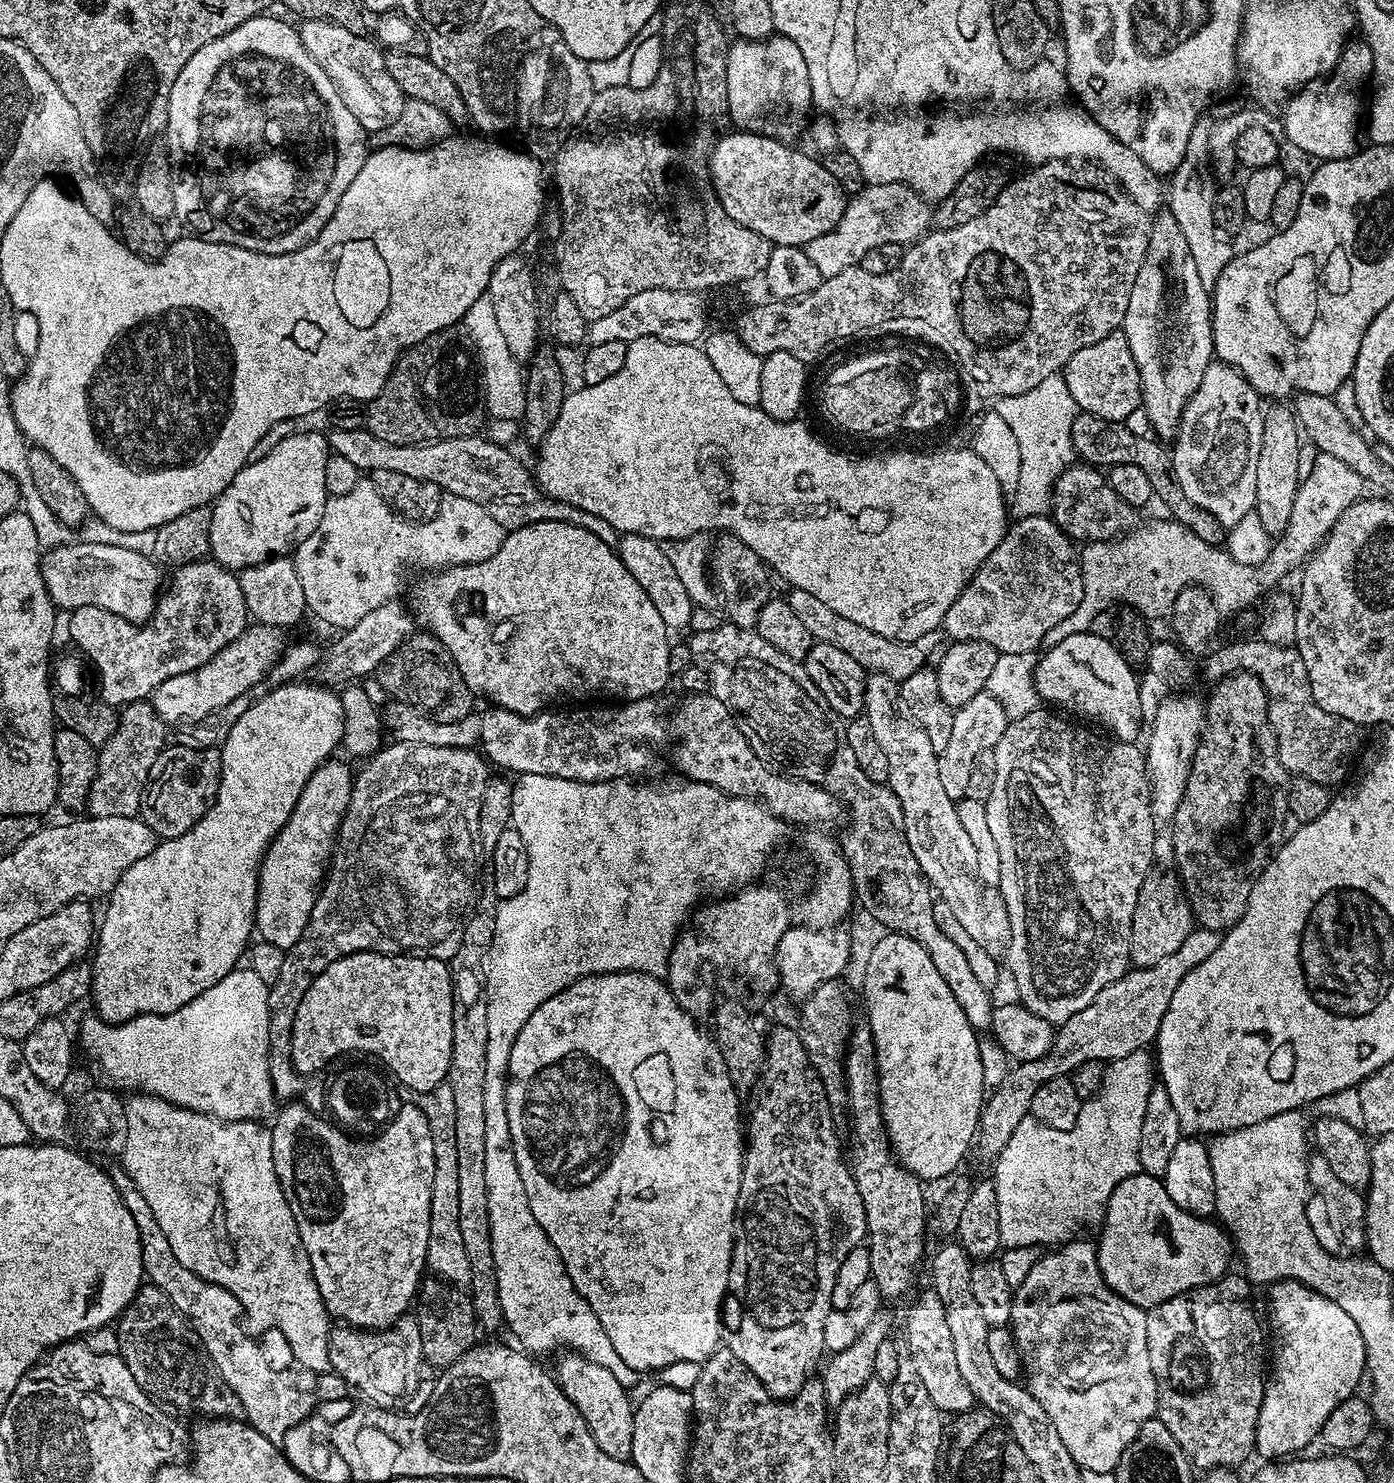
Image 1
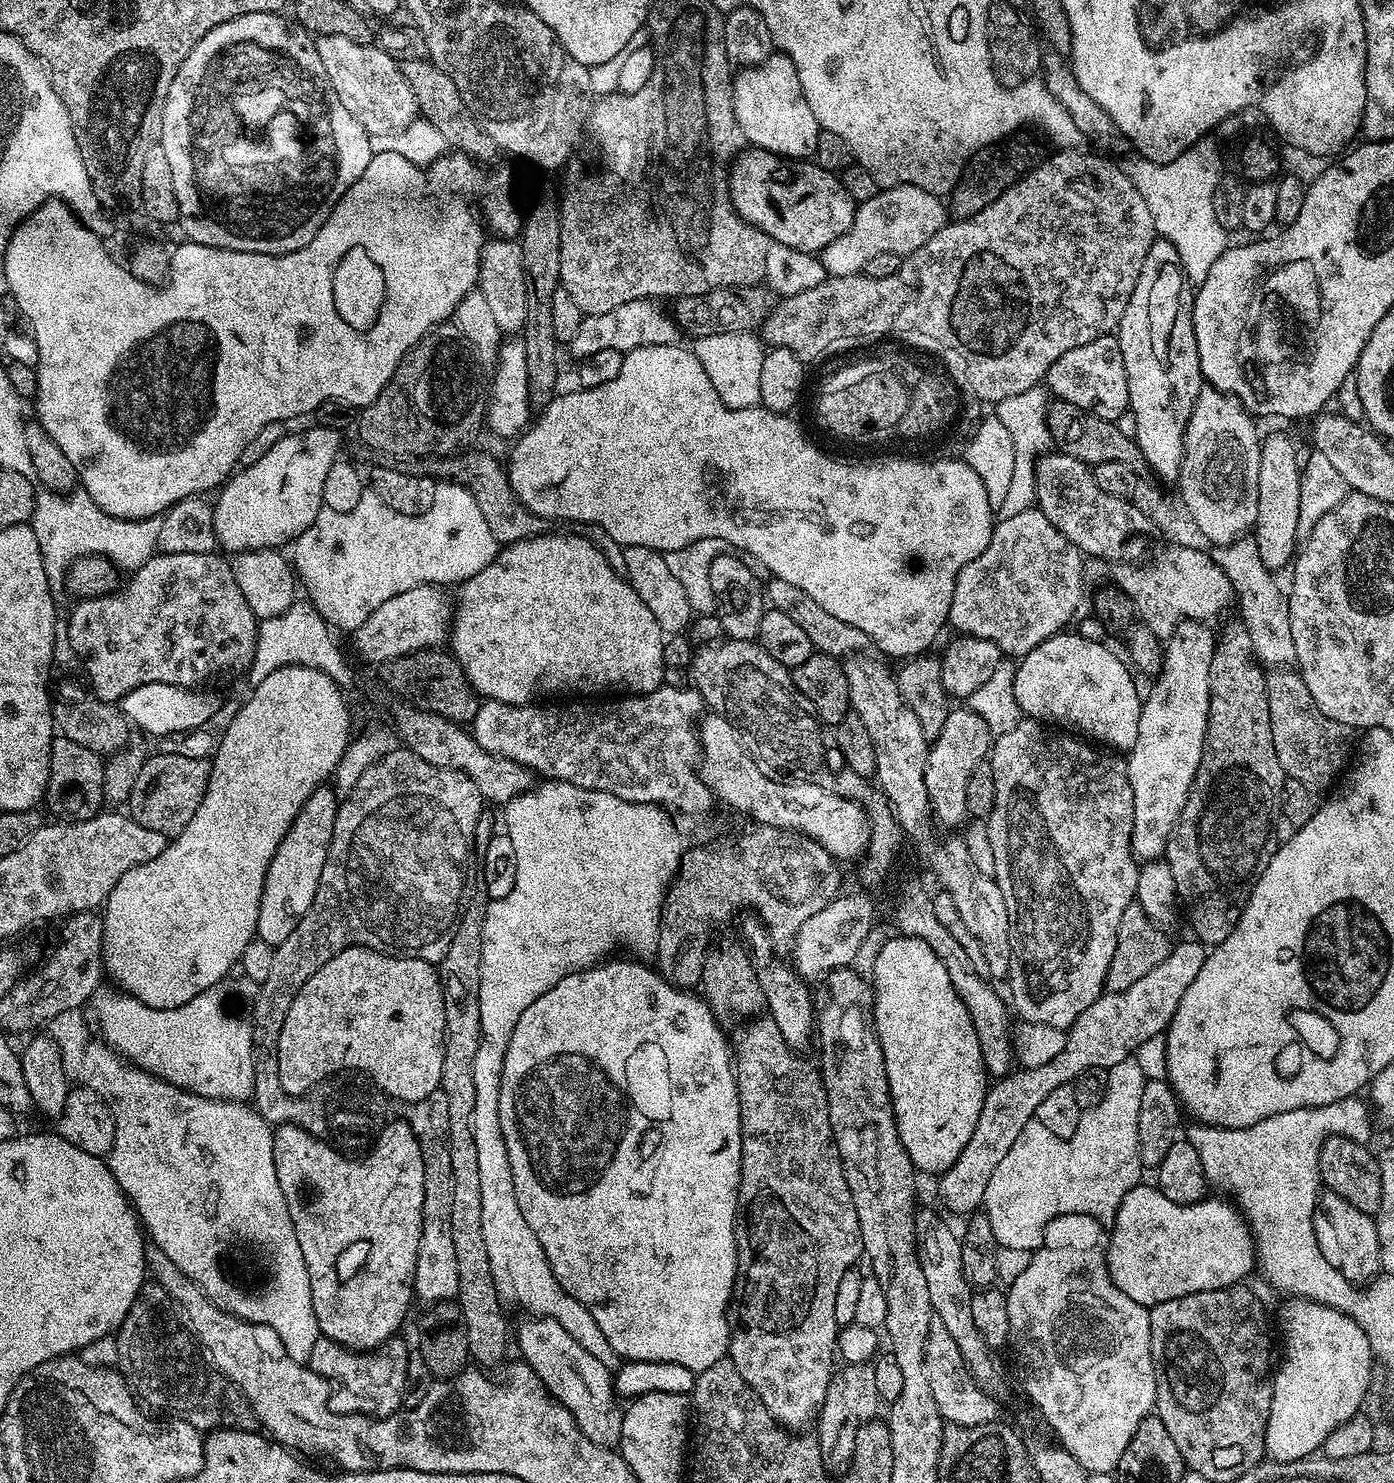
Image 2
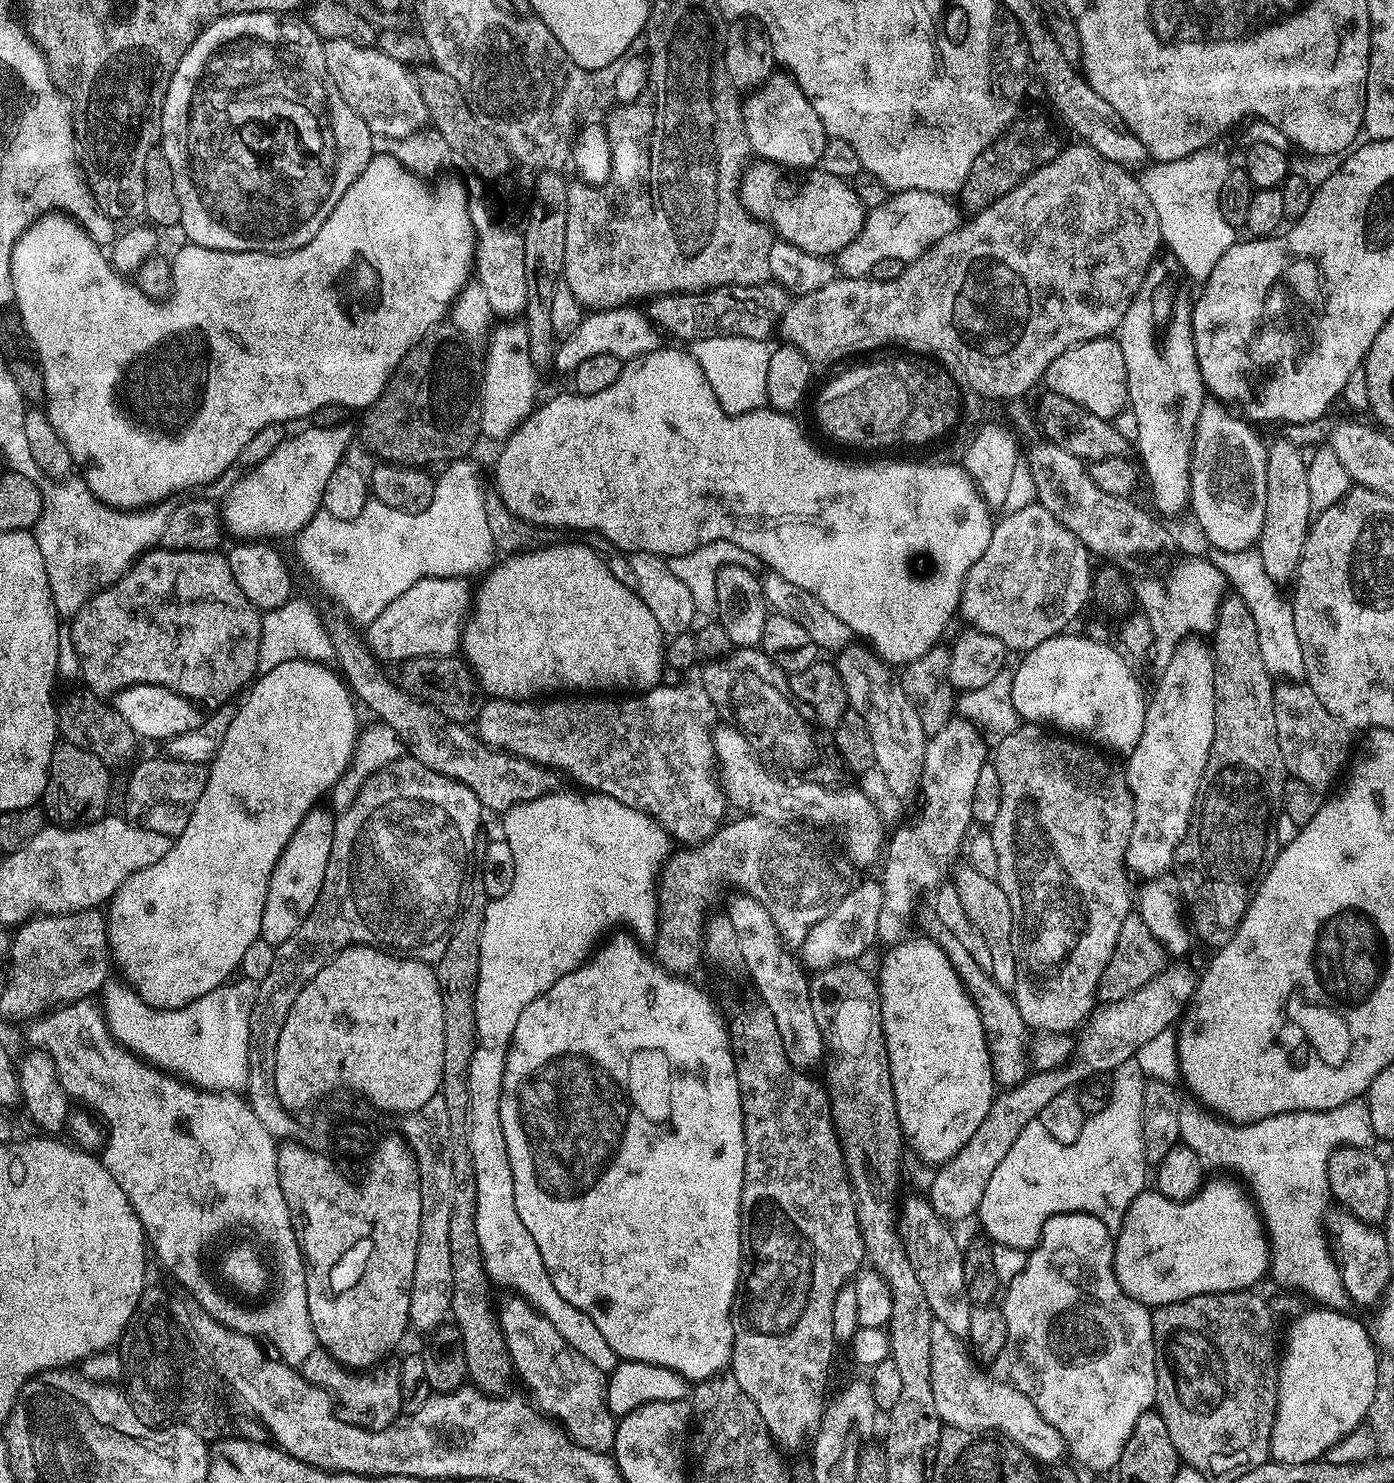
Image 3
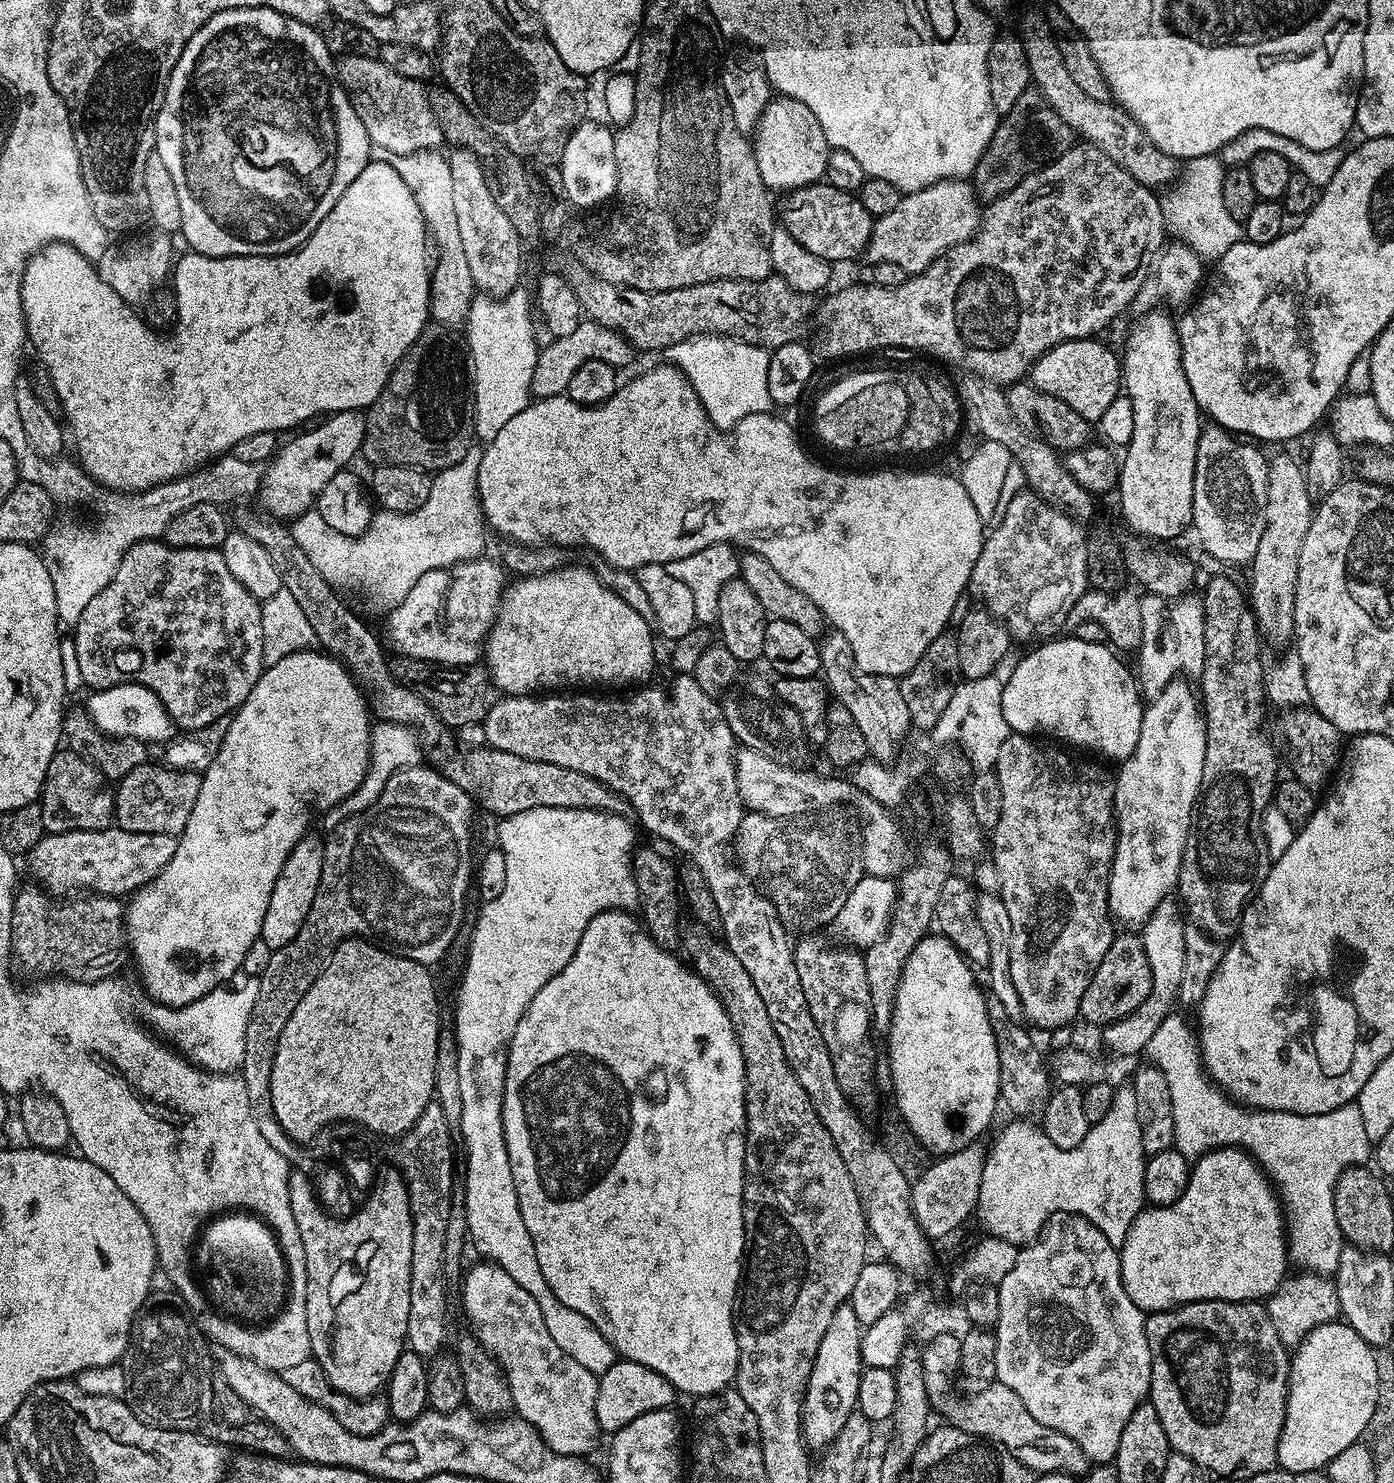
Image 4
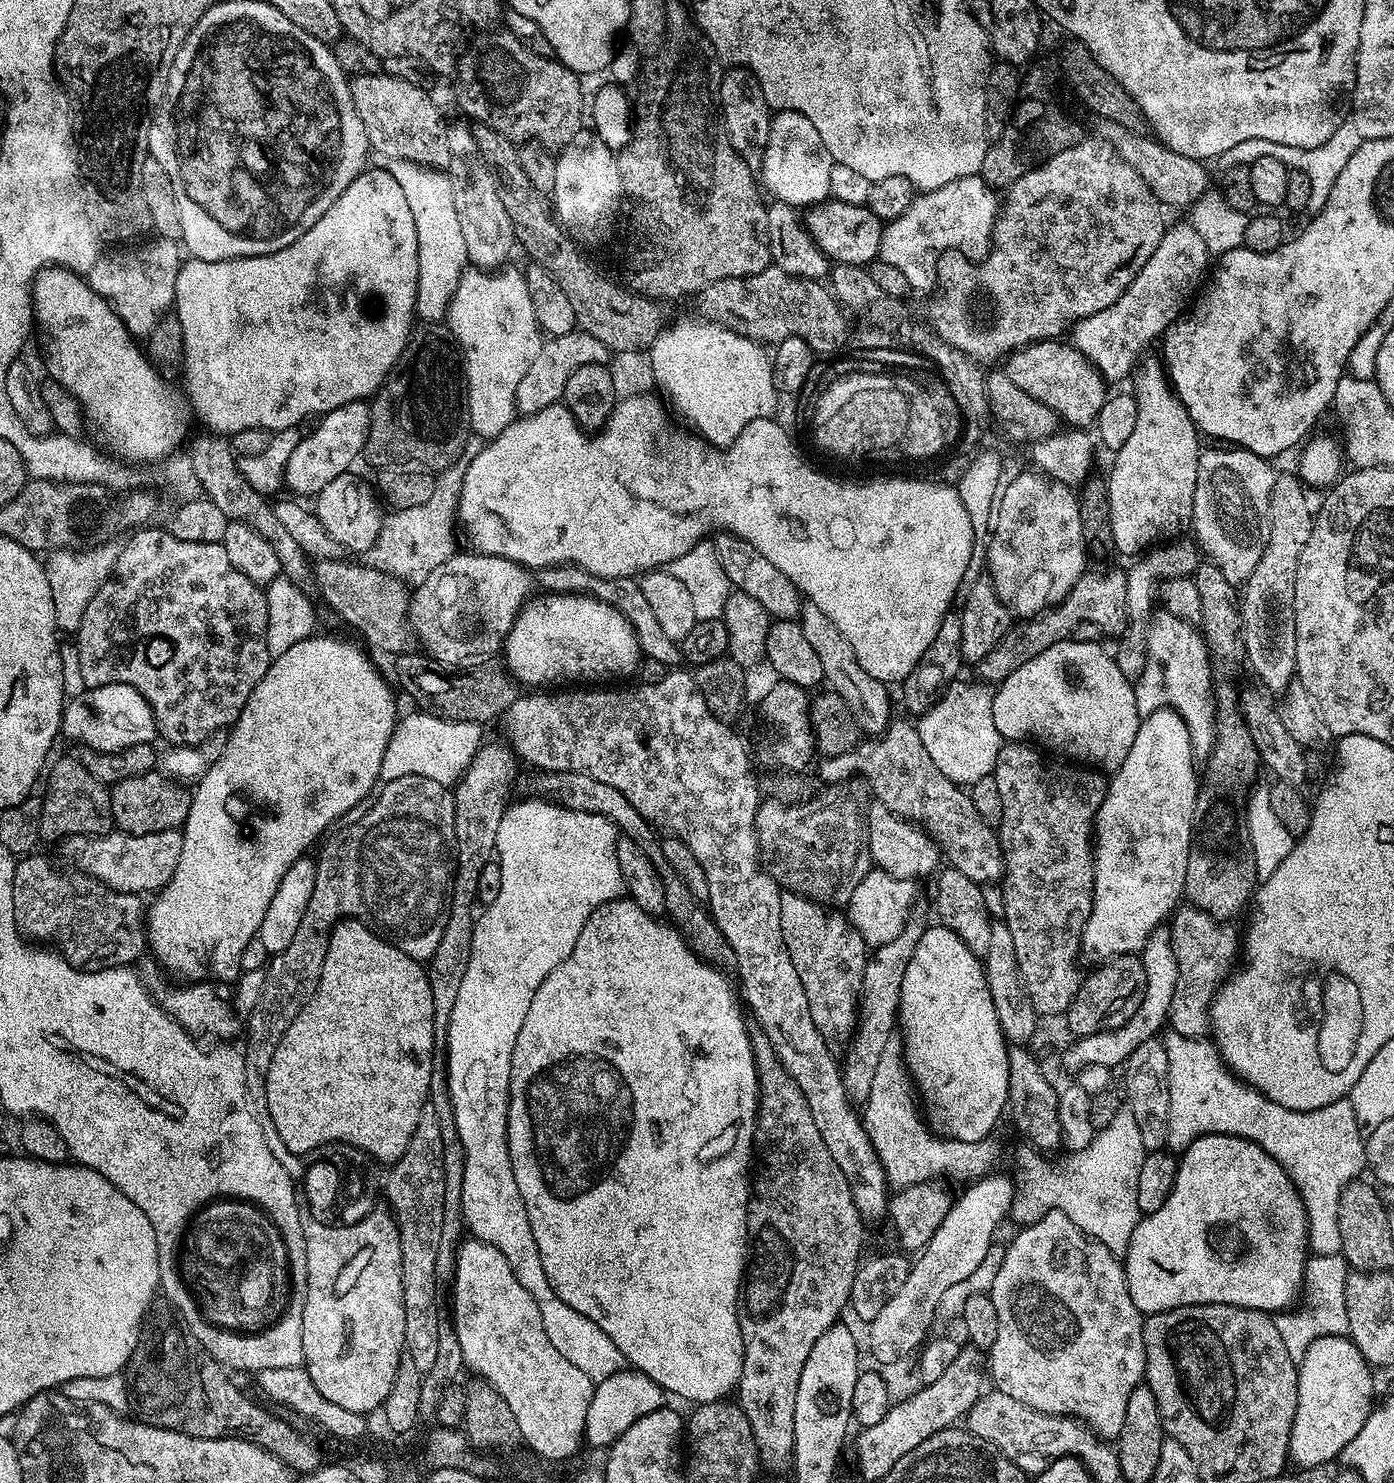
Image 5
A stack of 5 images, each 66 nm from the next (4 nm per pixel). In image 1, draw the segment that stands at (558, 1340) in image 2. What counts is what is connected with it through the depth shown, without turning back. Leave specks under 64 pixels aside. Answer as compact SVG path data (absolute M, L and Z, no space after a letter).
M571 1350L561 1352L564 1353L557 1358L556 1368L554 1367L556 1383L566 1394L566 1398L574 1402L590 1434L594 1434L594 1440L598 1442L598 1446L602 1446L602 1450L606 1450L610 1458L628 1460L632 1455L632 1435L634 1434L632 1421L634 1400L628 1397L629 1389L622 1382L618 1382L618 1378L614 1378L614 1374L606 1370L606 1366L598 1362L590 1362L580 1352Z

